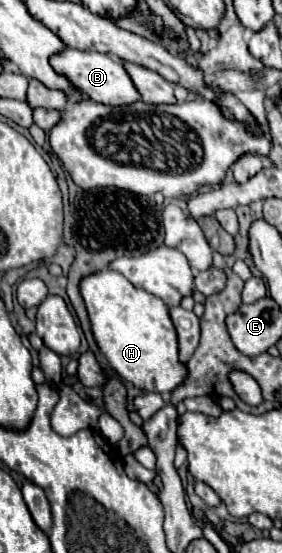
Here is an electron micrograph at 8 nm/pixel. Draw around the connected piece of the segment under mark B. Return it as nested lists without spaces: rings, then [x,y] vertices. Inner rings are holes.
[[[64,48],[62,52],[50,56],[50,64],[56,74],[66,76],[68,82],[80,94],[90,98],[92,102],[106,104],[106,106],[124,106],[124,104],[132,104],[132,102],[140,100],[140,94],[136,92],[130,76],[126,74],[124,66],[120,62],[116,62],[114,56],[100,54],[100,52],[80,52],[74,48]]]

